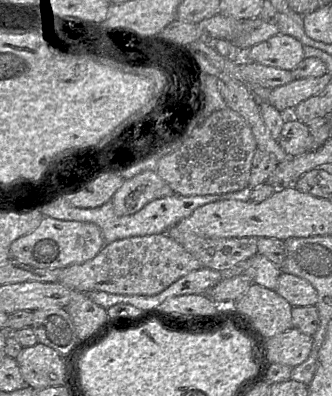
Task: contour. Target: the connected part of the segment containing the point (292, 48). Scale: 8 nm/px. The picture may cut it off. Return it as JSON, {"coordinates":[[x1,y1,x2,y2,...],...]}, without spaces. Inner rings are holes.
{"coordinates":[[278,33,251,47,247,51,246,58,262,65,291,71,306,57,304,45,298,39]]}

